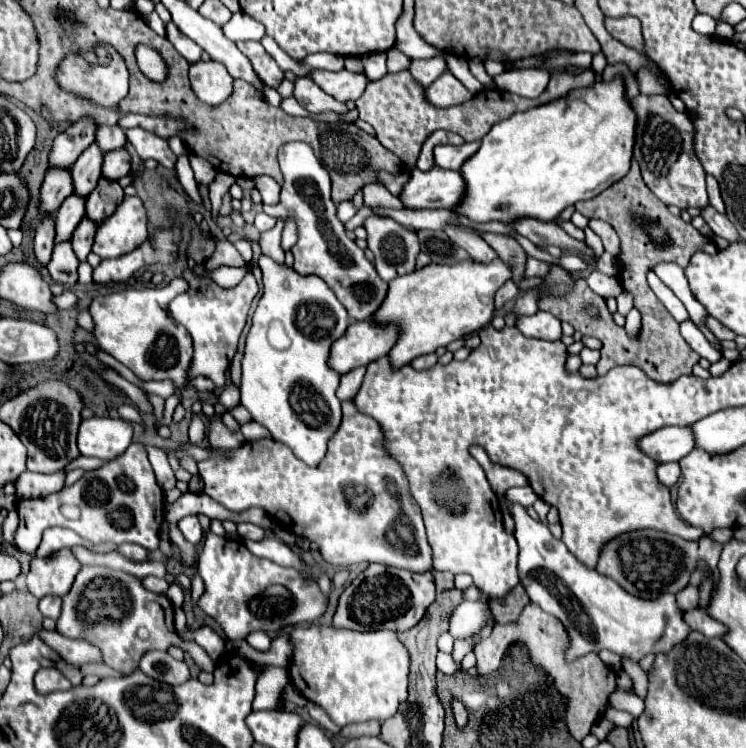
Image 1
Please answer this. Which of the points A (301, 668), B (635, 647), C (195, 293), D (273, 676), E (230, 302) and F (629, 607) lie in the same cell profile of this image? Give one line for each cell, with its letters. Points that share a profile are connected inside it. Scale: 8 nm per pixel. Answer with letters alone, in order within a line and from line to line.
A
B F
C E
D

